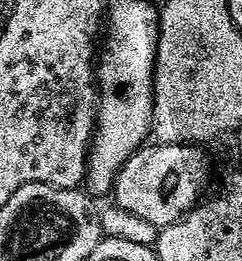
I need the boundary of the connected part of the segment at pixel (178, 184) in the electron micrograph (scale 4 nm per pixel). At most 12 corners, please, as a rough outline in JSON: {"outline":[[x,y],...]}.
{"outline":[[153,141],[123,161],[112,202],[158,229],[206,194],[209,159]]}

